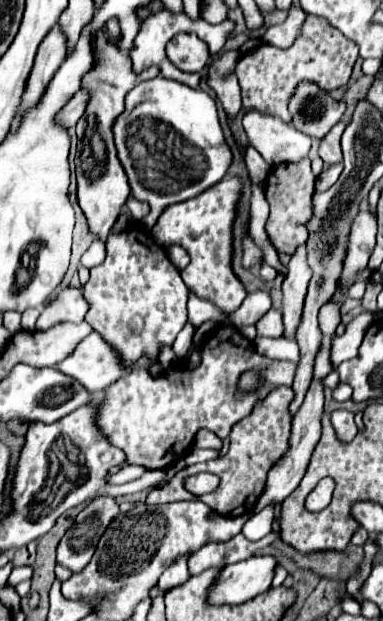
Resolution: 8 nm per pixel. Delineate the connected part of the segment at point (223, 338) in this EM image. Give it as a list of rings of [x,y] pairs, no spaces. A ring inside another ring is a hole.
[[[220,326],[216,328],[216,332],[208,338],[208,342],[202,348],[202,362],[196,370],[186,368],[186,362],[180,360],[178,366],[164,370],[160,376],[150,376],[150,372],[146,368],[136,368],[132,370],[128,376],[116,380],[114,384],[110,384],[100,400],[98,400],[98,416],[96,416],[96,426],[100,428],[100,432],[104,432],[104,438],[118,446],[124,448],[128,462],[126,464],[140,464],[148,470],[156,470],[156,468],[166,468],[170,464],[174,464],[176,460],[180,460],[182,456],[186,456],[192,448],[194,436],[200,428],[208,428],[212,432],[216,432],[220,438],[226,438],[230,434],[230,428],[242,420],[244,416],[248,416],[248,412],[252,412],[254,404],[258,398],[264,398],[266,392],[270,392],[276,384],[284,384],[284,386],[292,386],[292,378],[294,378],[296,366],[292,362],[284,362],[284,360],[270,360],[266,356],[260,356],[254,348],[254,344],[242,336],[242,332],[234,326]],[[244,370],[254,370],[254,372],[262,372],[262,376],[266,378],[266,386],[258,388],[252,394],[242,394],[238,390],[238,378]]]

